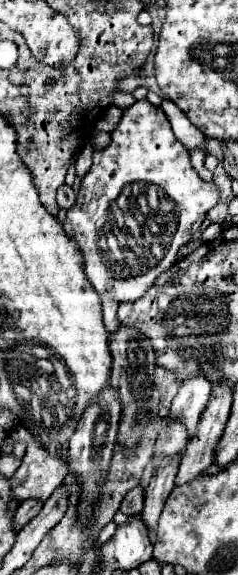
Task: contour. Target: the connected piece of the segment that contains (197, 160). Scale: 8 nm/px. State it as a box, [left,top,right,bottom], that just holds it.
[191,148,211,178]

